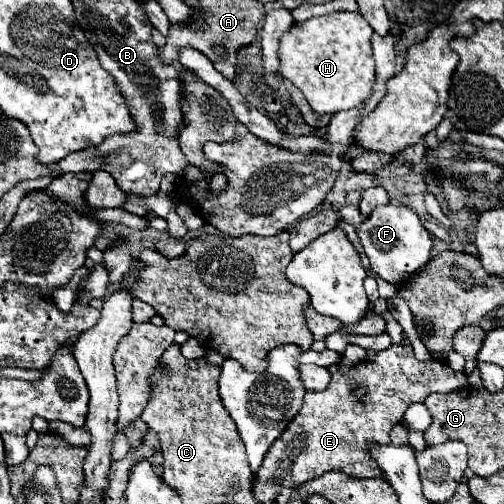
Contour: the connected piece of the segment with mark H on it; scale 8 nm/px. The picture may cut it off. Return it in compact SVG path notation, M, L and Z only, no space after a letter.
M331 12L295 24L279 42L279 58L281 58L279 74L291 80L305 94L309 106L317 114L335 114L339 110L355 108L363 100L367 100L373 90L375 62L371 54L371 34L373 30L369 22L359 12Z

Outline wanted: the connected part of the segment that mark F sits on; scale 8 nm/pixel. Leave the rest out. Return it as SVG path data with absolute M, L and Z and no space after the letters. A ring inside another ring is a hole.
M385 204L377 206L377 210L371 212L371 216L365 218L361 228L357 230L363 250L371 262L371 270L391 282L397 284L403 278L415 274L421 266L425 266L431 258L431 234L421 224L419 214L405 204Z

